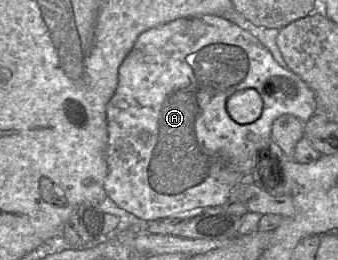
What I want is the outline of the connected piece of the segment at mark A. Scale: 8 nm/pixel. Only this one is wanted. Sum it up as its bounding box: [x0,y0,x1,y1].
[104,16,317,221]

